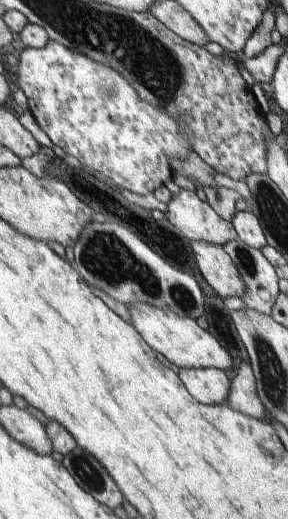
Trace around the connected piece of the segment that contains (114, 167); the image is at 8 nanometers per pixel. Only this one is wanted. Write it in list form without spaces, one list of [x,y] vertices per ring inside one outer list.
[[[49,39],[43,48],[27,47],[27,49],[21,52],[19,59],[20,65],[17,67],[17,81],[19,81],[21,90],[26,94],[32,115],[44,133],[48,135],[54,145],[60,146],[67,155],[75,157],[79,165],[88,167],[90,172],[98,173],[98,176],[106,175],[106,177],[110,177],[110,179],[112,179],[116,185],[122,187],[122,189],[128,189],[128,191],[138,193],[138,195],[152,194],[154,190],[157,190],[160,186],[164,186],[164,183],[166,183],[168,179],[172,179],[173,169],[170,166],[170,159],[186,159],[188,153],[193,150],[191,141],[181,132],[183,117],[167,114],[164,108],[156,107],[154,104],[143,100],[137,89],[118,70],[110,67],[108,64],[100,63],[98,60],[92,59],[82,52],[71,50],[69,47],[53,39]]]

